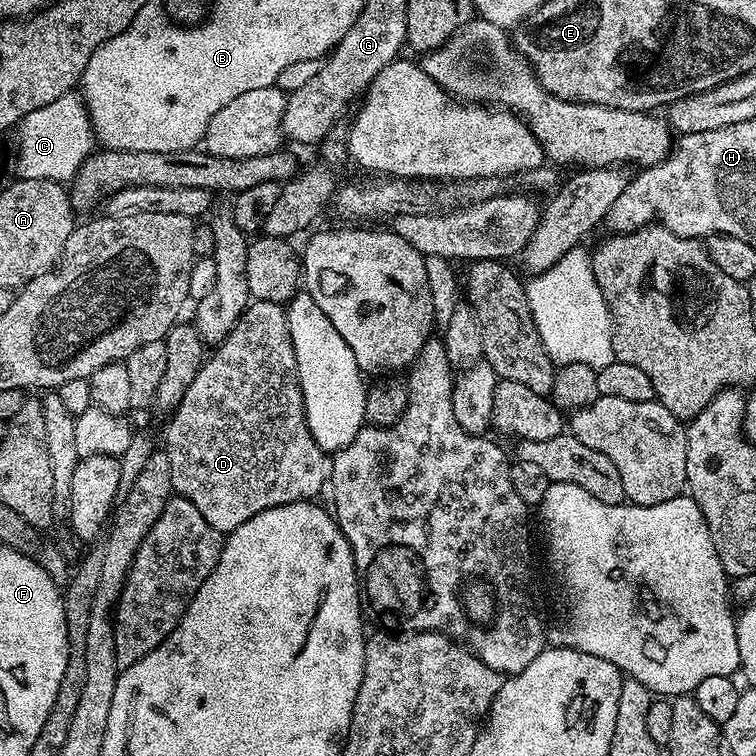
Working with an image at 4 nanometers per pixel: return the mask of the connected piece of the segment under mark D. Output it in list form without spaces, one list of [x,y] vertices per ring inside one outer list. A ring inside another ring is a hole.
[[[252,300],[245,312],[240,316],[240,320],[230,330],[230,334],[223,342],[215,345],[216,352],[205,359],[204,364],[198,370],[194,382],[190,382],[190,390],[182,398],[182,402],[177,406],[176,411],[171,413],[168,429],[162,436],[162,450],[168,455],[170,462],[170,478],[172,479],[172,490],[177,496],[184,496],[194,506],[198,506],[198,511],[214,530],[221,534],[232,532],[242,522],[250,522],[254,514],[262,514],[262,510],[270,510],[274,506],[283,504],[293,504],[299,500],[312,500],[320,491],[325,491],[330,480],[330,456],[322,451],[318,442],[310,434],[310,426],[306,422],[304,413],[304,403],[302,402],[302,390],[300,389],[300,379],[296,373],[296,359],[294,358],[294,346],[290,342],[290,330],[288,329],[288,313],[285,305],[266,302],[265,300]]]

